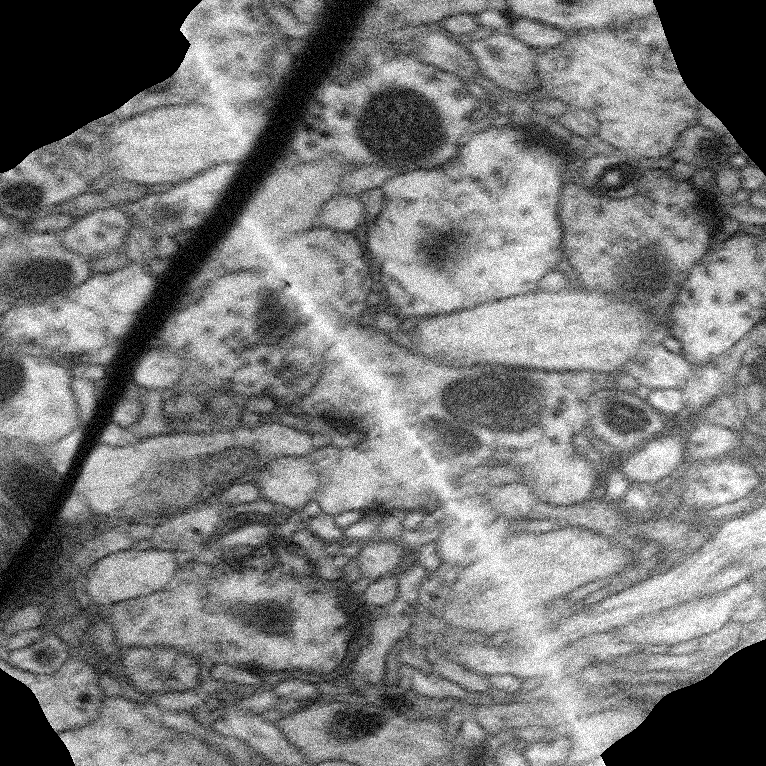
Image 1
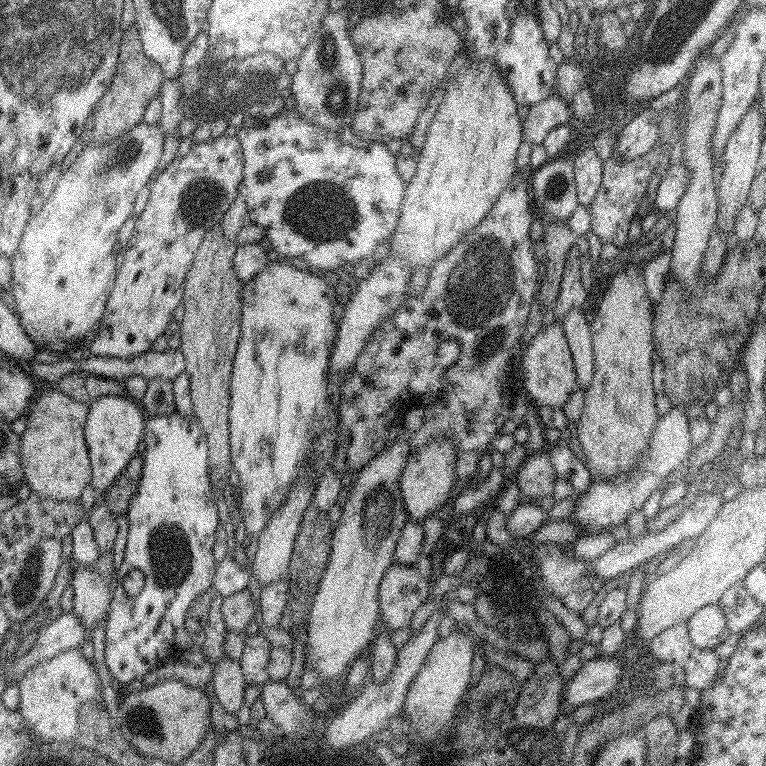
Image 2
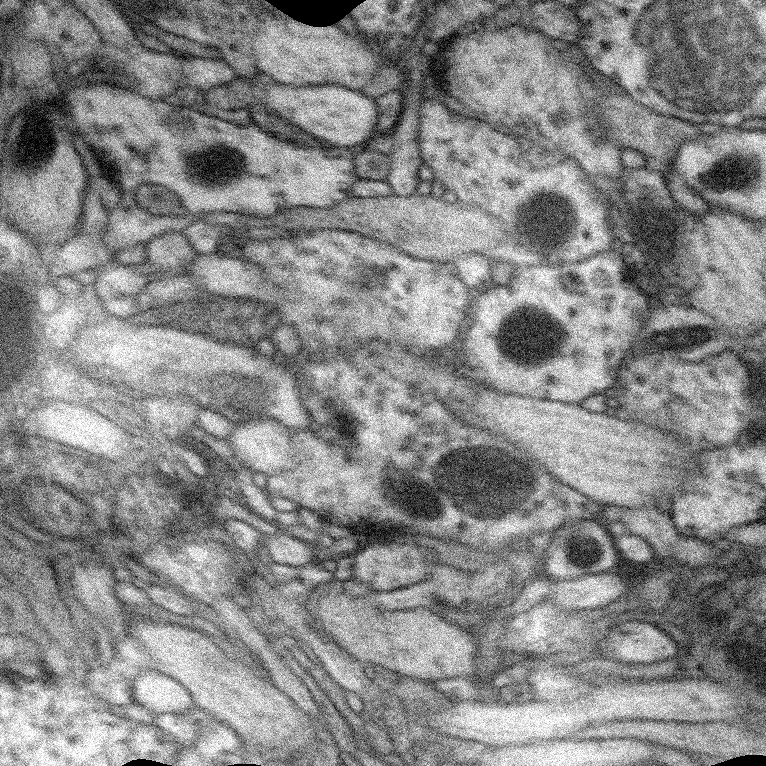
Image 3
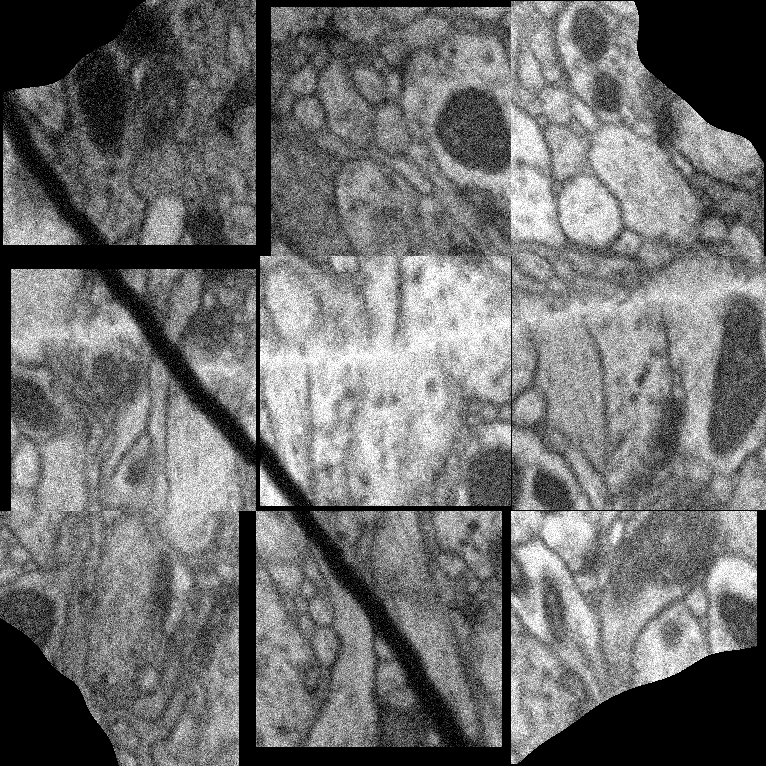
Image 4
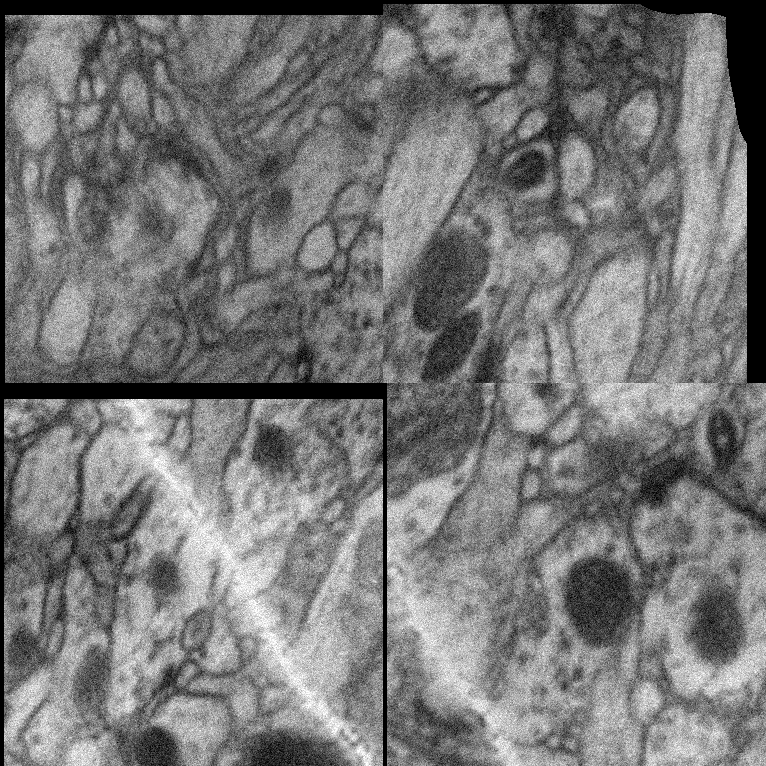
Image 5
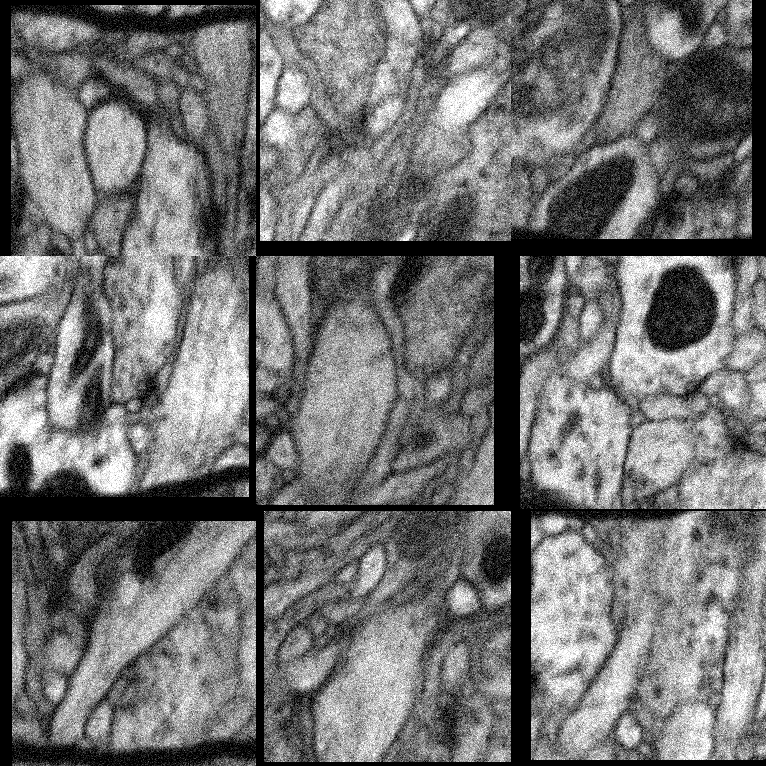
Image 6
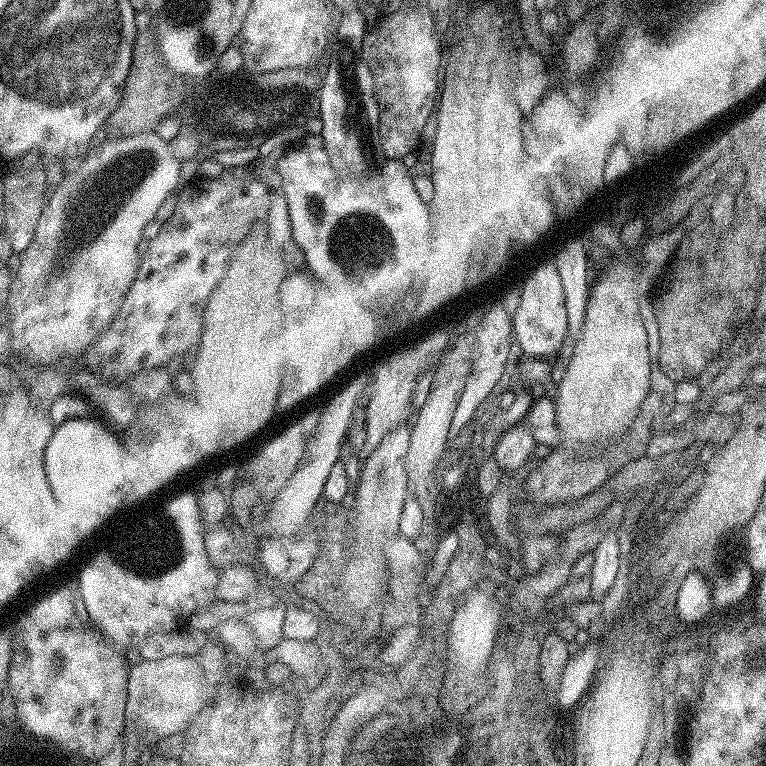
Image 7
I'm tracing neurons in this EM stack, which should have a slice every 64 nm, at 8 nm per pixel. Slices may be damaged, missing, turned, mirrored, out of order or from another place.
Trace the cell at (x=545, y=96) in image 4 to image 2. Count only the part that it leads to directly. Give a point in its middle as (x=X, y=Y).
(x=104, y=526)

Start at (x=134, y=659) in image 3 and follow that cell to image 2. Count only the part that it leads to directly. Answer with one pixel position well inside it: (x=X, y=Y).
(x=673, y=647)

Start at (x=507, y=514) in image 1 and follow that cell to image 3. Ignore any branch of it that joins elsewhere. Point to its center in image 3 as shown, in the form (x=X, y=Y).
(x=452, y=586)

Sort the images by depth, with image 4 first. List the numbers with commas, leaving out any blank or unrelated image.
4, 6, 7, 2, 3, 5, 1

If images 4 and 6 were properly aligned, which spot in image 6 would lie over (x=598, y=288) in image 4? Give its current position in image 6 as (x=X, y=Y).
(x=144, y=57)

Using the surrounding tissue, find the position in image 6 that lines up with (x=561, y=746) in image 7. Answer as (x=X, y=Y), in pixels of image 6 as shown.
(x=298, y=733)

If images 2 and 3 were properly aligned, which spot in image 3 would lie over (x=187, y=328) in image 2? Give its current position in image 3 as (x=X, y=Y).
(x=433, y=203)

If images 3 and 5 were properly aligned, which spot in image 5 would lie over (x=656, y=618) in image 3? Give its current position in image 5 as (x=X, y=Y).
(x=612, y=104)

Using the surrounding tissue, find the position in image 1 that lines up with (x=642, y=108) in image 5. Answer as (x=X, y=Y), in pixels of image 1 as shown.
(x=737, y=482)

